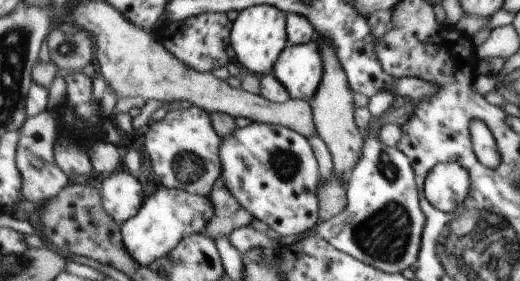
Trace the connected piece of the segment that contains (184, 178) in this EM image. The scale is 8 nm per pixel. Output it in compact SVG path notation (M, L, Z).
M192 105L187 110L168 112L162 120L148 124L149 130L144 134L144 147L155 174L165 187L205 197L214 195L216 183L222 179L224 171L221 161L224 139L213 130L209 115L204 109Z

